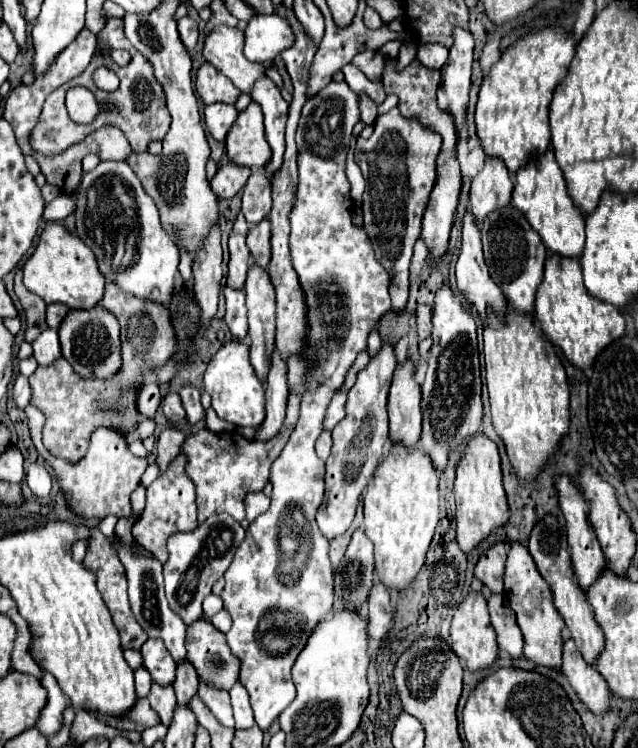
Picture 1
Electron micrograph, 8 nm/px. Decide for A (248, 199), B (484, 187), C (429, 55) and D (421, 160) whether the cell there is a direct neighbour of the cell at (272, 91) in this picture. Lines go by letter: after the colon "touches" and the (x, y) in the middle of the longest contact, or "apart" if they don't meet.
A: touches (265, 174)
B: apart
C: apart
D: apart

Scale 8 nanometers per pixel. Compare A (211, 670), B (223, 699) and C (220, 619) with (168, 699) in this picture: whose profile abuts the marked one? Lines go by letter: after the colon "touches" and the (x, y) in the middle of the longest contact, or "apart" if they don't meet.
A: apart
B: apart
C: apart

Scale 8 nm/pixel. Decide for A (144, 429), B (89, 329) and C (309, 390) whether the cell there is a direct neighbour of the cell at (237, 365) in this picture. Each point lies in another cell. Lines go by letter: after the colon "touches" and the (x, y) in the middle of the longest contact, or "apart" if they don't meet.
A: apart
B: apart
C: apart

